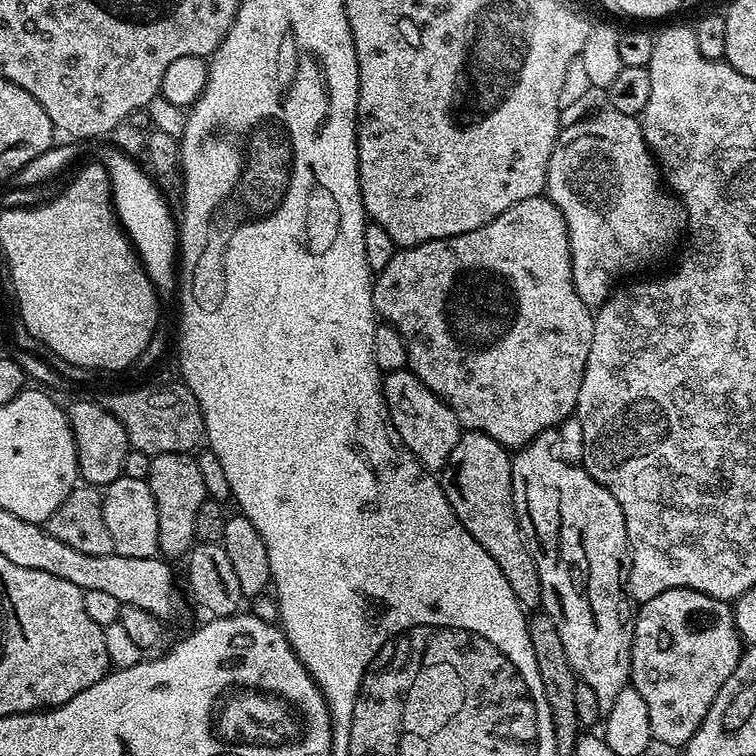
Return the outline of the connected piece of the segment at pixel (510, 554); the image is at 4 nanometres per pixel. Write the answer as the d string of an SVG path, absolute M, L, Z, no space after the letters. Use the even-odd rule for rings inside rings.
M465 431L460 441L450 450L446 466L439 473L438 479L446 498L464 529L498 562L514 598L525 610L541 607L542 582L538 578L538 566L528 549L528 541L520 530L516 520L516 507L512 497L512 456L509 449L503 448L494 438L485 432Z

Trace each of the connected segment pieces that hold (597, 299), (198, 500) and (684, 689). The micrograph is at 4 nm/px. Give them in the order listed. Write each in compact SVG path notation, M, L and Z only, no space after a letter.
M597 110L561 131L550 158L546 195L558 210L562 210L562 218L568 227L572 281L574 290L578 290L578 298L582 298L584 304L603 304L623 281L620 280L623 276L646 267L648 260L666 255L675 246L676 239L686 232L688 214L683 203L667 191L660 192L660 184L662 188L662 173L648 149L644 129L637 117Z
M187 452L160 453L152 457L147 482L158 510L159 551L168 558L187 557L197 543L194 522L198 518L198 506L202 506L208 494L202 482L202 470L198 470L195 459Z
M693 588L666 590L643 601L632 629L631 687L642 694L650 713L653 741L684 746L706 718L722 684L742 655L733 605Z

